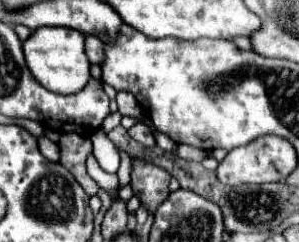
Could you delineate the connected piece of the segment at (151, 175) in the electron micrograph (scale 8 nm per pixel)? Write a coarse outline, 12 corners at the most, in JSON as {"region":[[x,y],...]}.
{"region":[[132,161],[132,191],[154,213],[168,197],[170,173]]}

